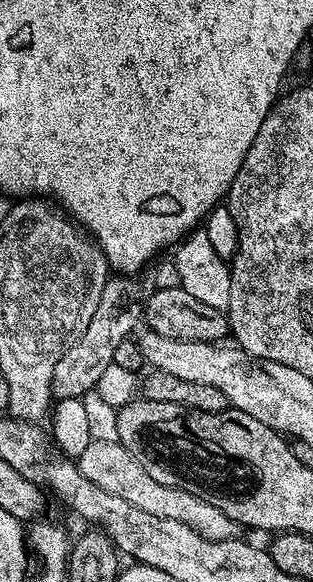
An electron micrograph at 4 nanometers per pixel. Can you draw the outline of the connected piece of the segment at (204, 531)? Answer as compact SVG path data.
M93 440L77 458L77 465L85 477L97 484L97 488L105 488L105 492L113 492L113 496L129 500L129 504L141 508L141 512L165 516L165 520L181 520L181 524L189 524L189 528L193 528L193 532L205 540L225 540L240 533L239 523L221 512L221 508L201 500L201 496L193 496L193 492L185 492L181 488L157 484L157 480L153 480L153 476L149 476L149 472L145 472L145 468L118 441Z

